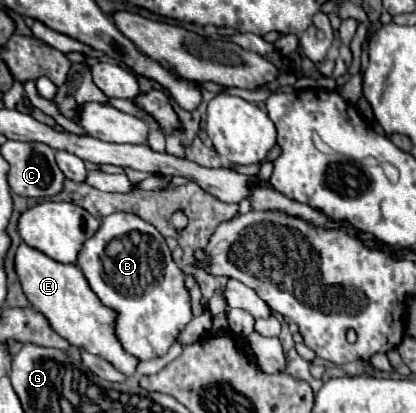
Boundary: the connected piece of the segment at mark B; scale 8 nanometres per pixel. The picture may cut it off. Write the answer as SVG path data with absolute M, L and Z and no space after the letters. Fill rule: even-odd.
M111 214L109 218L103 218L101 230L89 238L77 258L77 266L83 270L85 278L89 280L89 286L93 292L105 302L105 306L113 306L119 314L117 318L117 338L129 350L129 354L151 360L167 354L169 346L177 340L183 326L193 318L191 314L191 298L189 292L183 286L185 274L183 270L173 262L171 250L165 242L165 238L145 220L137 218L135 214Z

